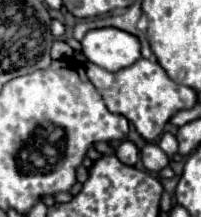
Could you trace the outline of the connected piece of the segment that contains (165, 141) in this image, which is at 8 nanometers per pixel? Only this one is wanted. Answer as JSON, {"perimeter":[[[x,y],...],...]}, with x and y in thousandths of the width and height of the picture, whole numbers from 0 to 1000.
{"perimeter":[[[806,618],[786,673],[796,673],[836,719],[866,719],[866,710],[886,700],[886,645],[876,645],[866,618]]]}

